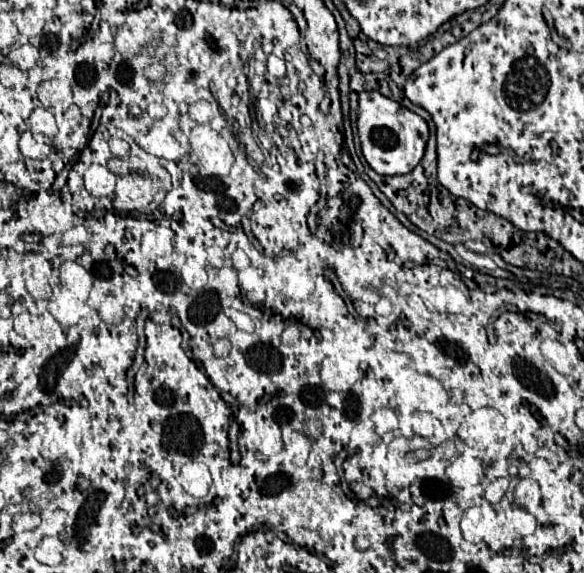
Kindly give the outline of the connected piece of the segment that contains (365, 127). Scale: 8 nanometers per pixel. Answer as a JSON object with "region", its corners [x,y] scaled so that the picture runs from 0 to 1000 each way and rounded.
{"region":[[[652,161],[615,164],[611,230],[615,230],[618,265],[628,286],[652,307],[683,307],[704,300],[724,276],[728,251],[735,241],[731,213],[721,202],[697,192],[676,175],[659,171]]]}

